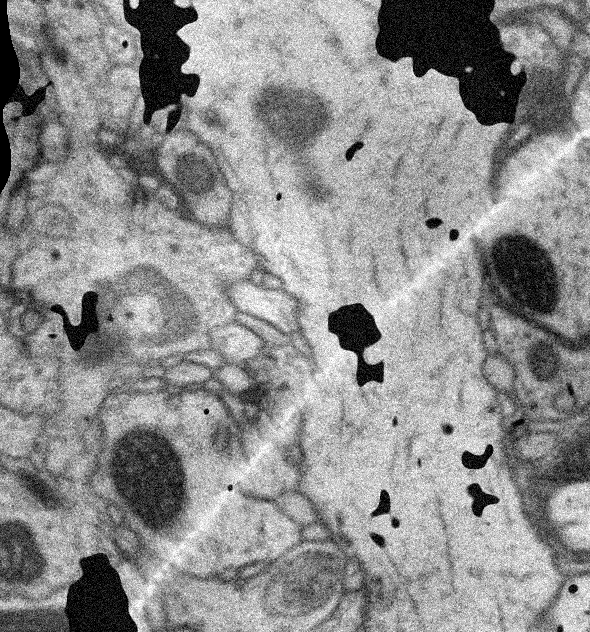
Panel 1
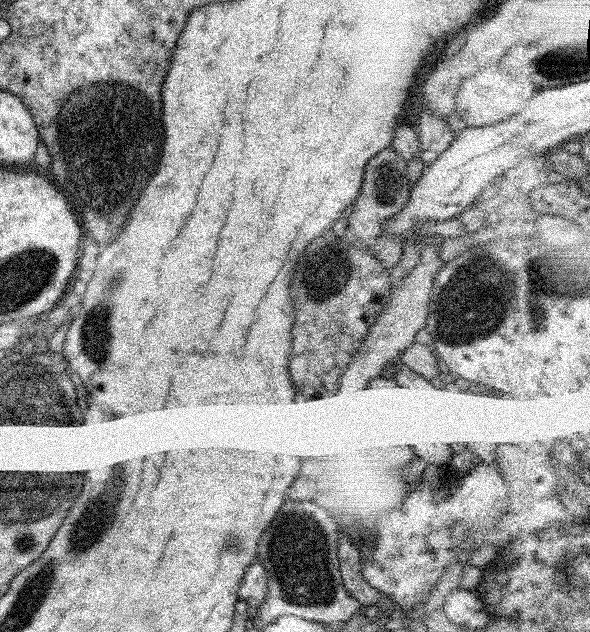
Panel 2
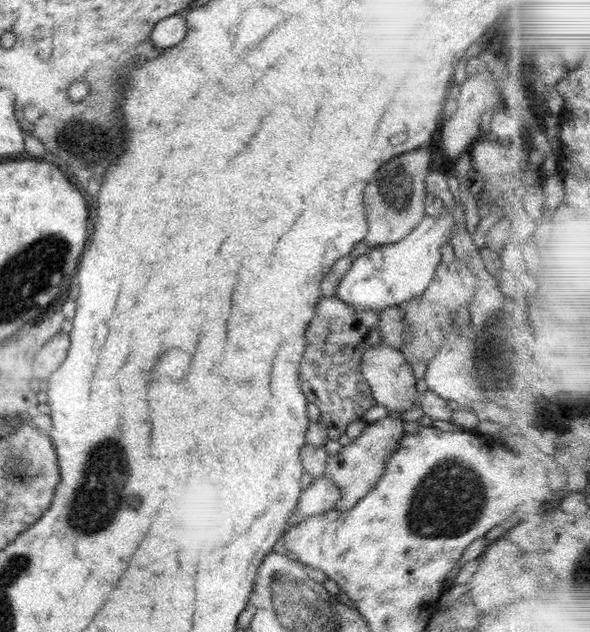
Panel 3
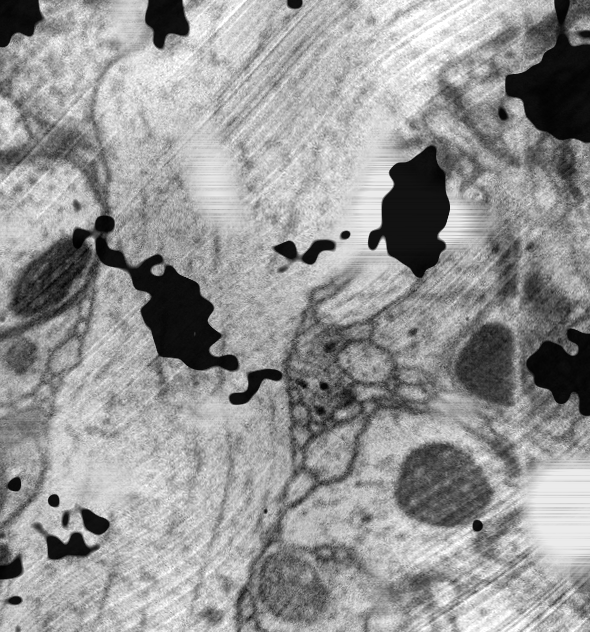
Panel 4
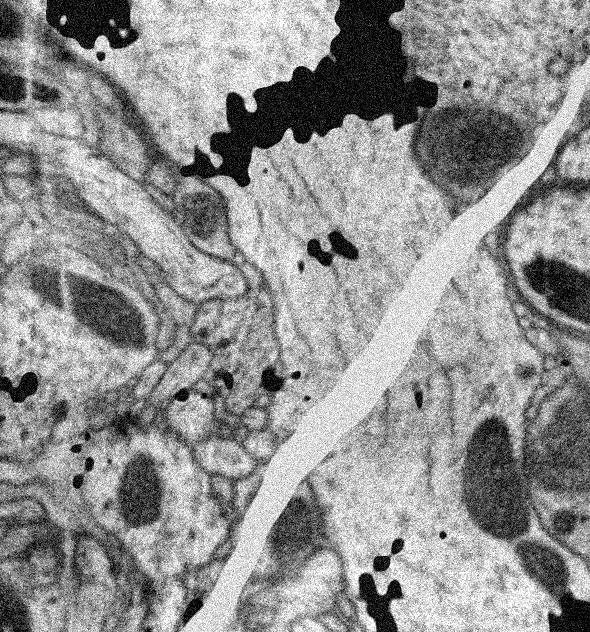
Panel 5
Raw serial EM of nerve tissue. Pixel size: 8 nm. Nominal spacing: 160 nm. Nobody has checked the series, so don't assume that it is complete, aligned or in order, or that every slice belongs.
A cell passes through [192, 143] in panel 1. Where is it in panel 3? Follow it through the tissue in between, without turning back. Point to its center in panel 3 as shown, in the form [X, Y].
[395, 198]

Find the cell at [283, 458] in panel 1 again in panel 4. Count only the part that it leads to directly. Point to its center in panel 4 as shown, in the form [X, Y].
[331, 455]

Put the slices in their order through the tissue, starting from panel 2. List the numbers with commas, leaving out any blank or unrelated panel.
2, 5, 3, 4, 1

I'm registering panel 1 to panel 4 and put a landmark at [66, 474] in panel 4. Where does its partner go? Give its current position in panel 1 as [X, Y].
[499, 488]

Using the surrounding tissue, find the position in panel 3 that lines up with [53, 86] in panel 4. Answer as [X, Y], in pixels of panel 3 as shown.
[45, 85]

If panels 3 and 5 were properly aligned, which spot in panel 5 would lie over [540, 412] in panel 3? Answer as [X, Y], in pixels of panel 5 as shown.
[58, 389]

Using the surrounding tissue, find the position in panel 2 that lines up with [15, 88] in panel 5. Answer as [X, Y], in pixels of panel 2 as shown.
[538, 68]

